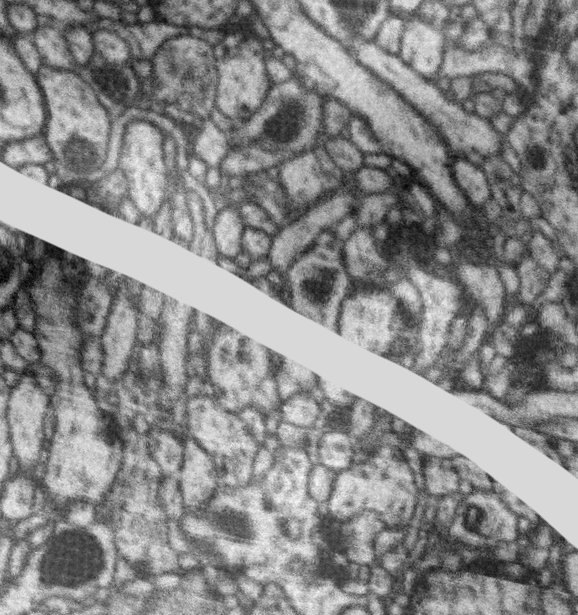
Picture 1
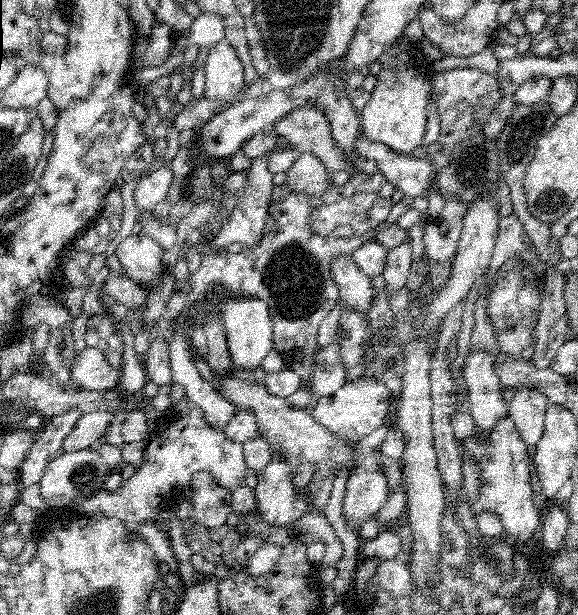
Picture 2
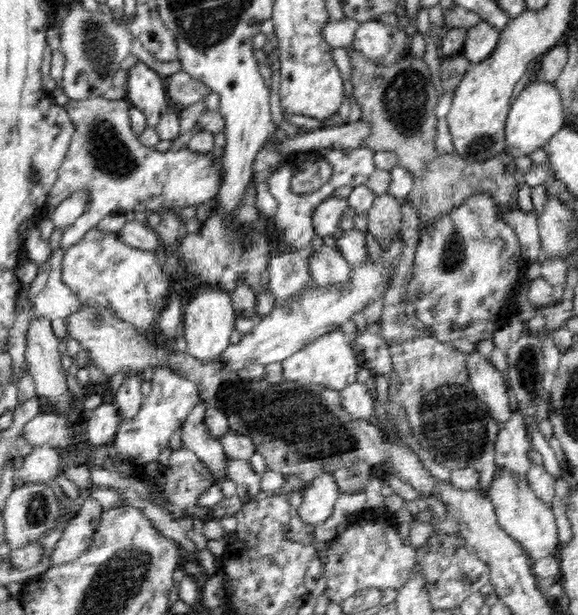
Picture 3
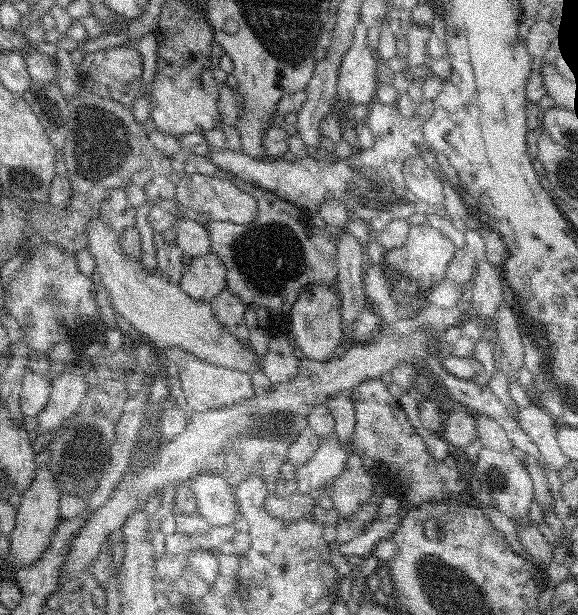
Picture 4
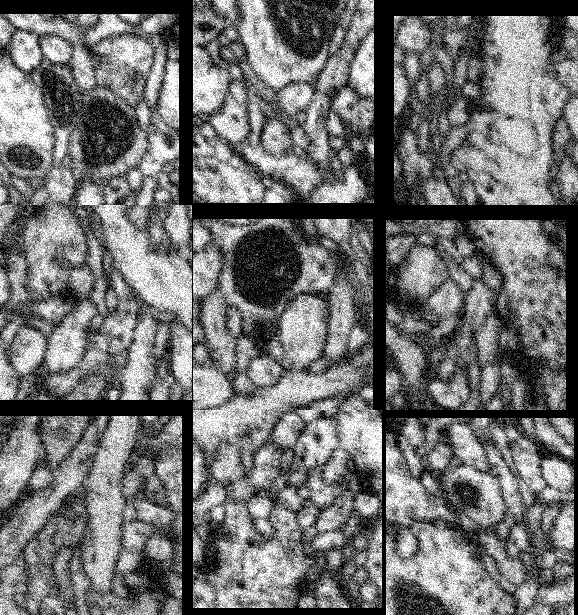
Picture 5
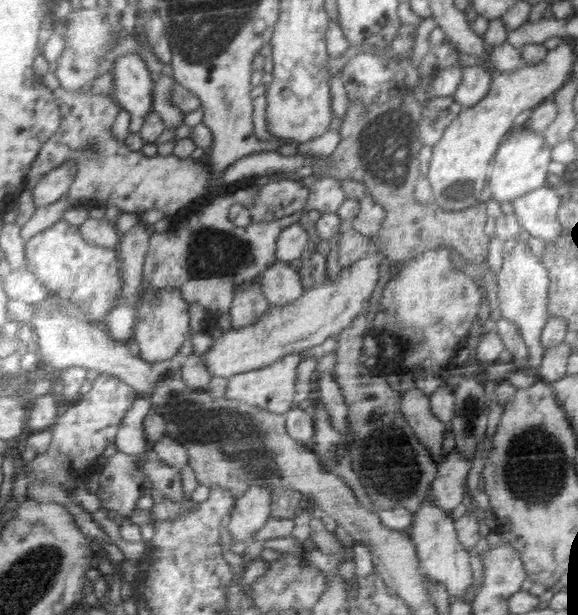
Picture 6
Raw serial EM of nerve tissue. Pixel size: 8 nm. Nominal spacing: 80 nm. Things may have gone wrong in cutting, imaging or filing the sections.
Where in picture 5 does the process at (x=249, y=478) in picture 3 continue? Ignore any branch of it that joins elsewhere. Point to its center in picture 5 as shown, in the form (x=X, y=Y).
(x=367, y=429)

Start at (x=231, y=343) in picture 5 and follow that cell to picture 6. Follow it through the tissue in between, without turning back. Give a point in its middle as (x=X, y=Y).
(x=248, y=304)

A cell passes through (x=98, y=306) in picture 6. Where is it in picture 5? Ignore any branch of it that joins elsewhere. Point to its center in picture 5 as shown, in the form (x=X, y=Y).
(x=413, y=281)

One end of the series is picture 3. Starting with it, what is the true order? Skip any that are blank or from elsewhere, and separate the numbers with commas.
3, 6, 4, 5, 2, 1

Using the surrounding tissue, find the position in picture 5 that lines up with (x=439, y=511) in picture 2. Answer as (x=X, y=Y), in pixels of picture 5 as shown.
(x=94, y=468)

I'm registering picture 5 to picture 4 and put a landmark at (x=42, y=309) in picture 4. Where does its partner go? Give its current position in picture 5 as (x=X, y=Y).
(x=43, y=268)

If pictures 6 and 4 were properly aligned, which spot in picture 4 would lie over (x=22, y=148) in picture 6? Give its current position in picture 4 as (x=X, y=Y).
(x=462, y=153)

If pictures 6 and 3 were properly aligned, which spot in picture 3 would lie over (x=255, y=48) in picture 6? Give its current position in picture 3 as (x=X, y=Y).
(x=259, y=31)

